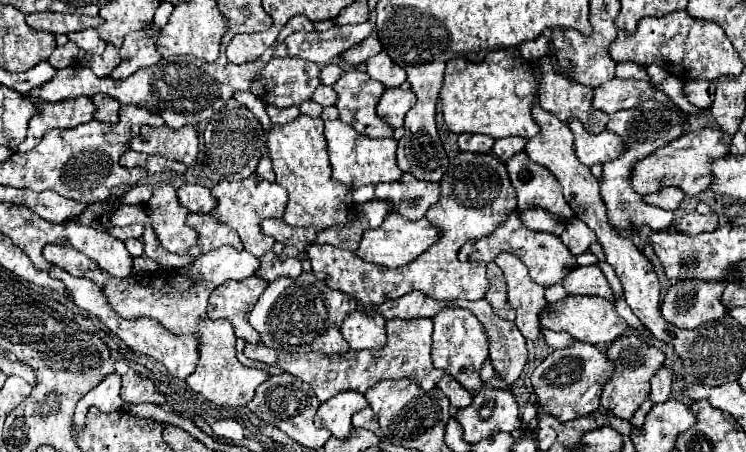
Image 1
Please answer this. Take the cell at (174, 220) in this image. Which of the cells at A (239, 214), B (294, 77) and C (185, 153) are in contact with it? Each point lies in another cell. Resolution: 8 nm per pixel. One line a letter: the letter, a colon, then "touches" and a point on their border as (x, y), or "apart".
A: apart
B: apart
C: apart

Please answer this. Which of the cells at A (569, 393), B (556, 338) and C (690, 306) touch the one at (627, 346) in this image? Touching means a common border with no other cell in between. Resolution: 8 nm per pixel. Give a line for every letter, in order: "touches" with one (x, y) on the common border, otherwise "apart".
A: touches (612, 374)
B: apart
C: apart

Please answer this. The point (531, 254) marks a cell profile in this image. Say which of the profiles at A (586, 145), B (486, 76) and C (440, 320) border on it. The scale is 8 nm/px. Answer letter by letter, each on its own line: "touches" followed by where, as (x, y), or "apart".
A: apart
B: apart
C: apart

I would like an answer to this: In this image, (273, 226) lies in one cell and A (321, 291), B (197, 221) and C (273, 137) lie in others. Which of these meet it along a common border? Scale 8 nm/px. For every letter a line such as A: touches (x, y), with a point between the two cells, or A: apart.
A: apart
B: apart
C: touches (299, 226)

